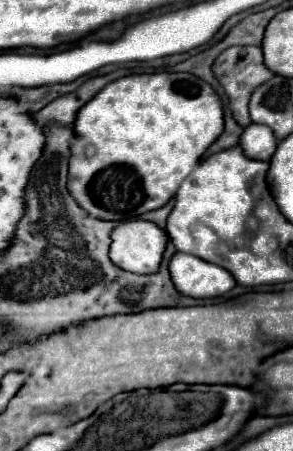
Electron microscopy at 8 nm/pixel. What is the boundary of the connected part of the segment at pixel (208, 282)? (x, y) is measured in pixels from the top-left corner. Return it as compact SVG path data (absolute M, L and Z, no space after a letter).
M175 253L169 271L177 291L195 299L221 297L235 287L235 279L227 269L187 253Z

